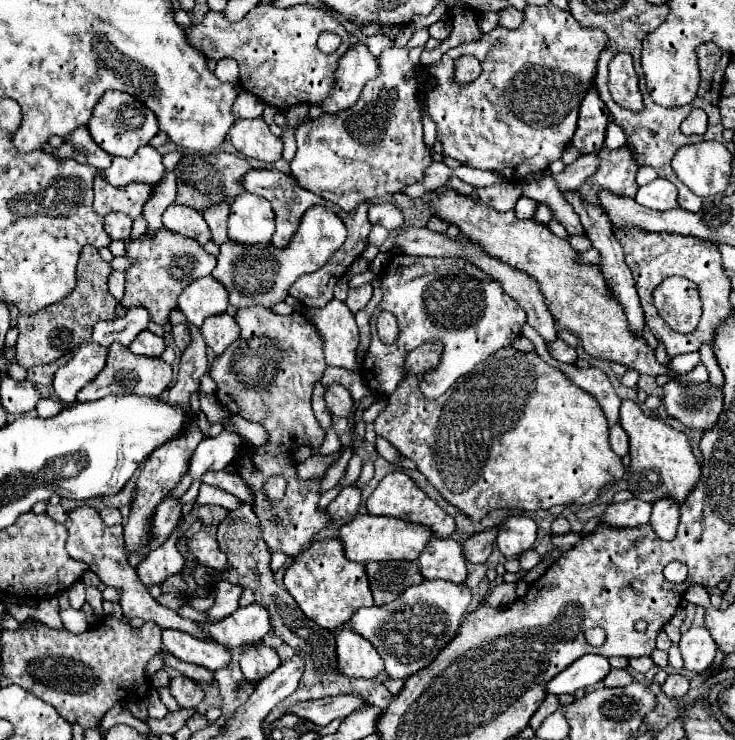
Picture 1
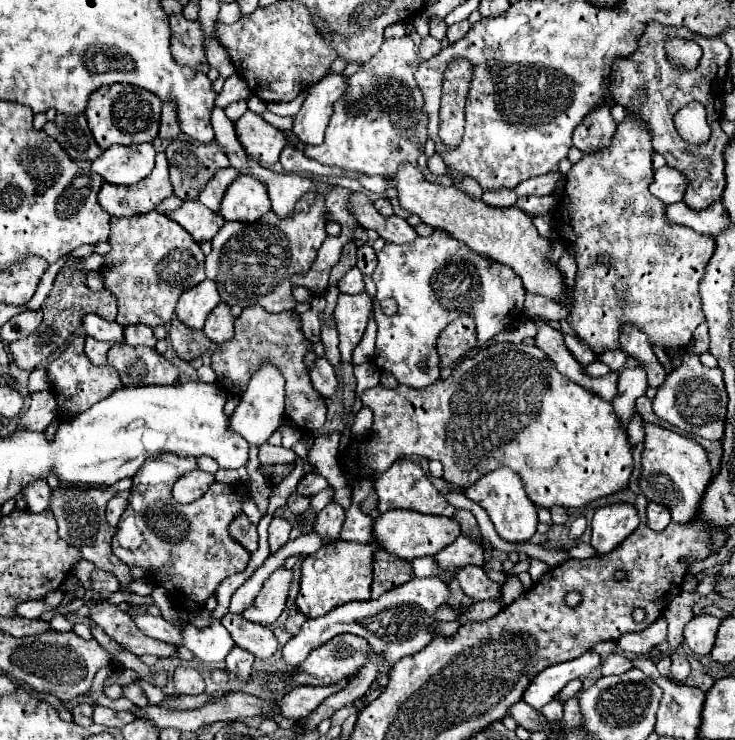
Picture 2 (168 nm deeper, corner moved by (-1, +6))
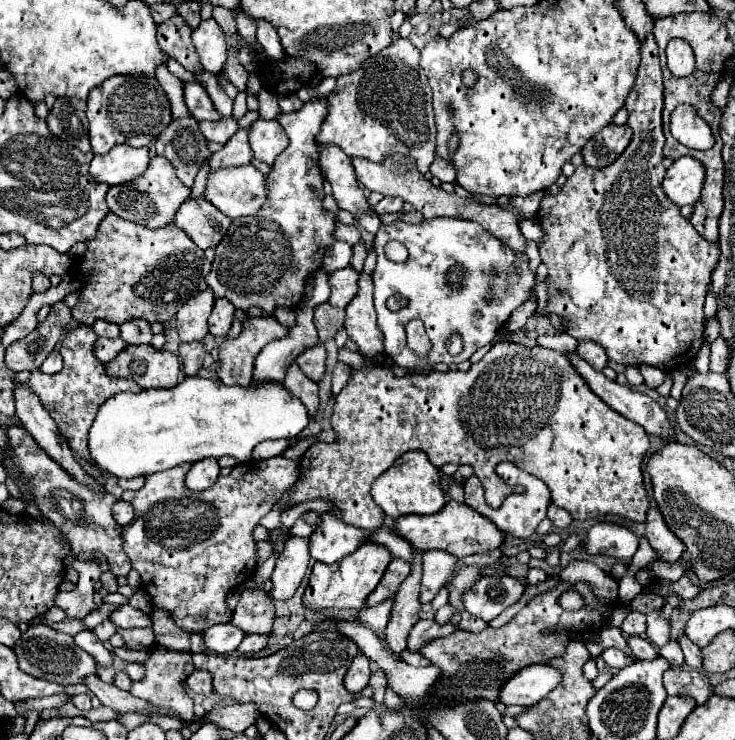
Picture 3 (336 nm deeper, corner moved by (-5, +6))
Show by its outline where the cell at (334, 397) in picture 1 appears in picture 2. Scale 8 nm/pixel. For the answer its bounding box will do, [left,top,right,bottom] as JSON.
[310,358,338,396]

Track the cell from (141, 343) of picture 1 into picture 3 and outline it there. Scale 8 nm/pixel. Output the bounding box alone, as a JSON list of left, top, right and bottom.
[120,320,152,344]

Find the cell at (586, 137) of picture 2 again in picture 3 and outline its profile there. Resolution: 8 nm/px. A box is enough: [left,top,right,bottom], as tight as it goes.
[582,124,632,168]

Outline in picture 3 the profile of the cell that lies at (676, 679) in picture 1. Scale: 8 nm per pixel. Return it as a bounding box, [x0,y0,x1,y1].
[660,640,684,666]

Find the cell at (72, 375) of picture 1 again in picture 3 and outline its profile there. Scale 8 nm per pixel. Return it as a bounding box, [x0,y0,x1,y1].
[96,338,126,364]

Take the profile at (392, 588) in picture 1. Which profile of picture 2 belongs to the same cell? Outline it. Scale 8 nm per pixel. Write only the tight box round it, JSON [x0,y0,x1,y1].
[372,550,412,598]

